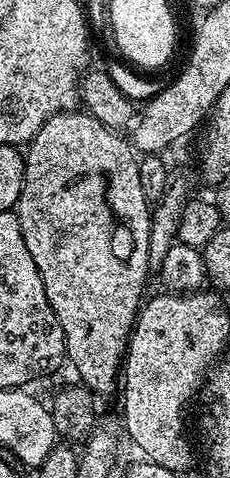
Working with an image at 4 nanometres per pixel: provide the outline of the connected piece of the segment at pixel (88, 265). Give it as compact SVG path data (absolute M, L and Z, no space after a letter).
M84 110L61 111L51 117L35 133L35 137L27 145L25 157L25 180L23 193L16 205L19 229L23 229L23 241L27 241L27 249L31 249L31 257L35 257L35 269L39 269L39 277L43 277L43 289L47 289L47 301L51 301L51 309L55 317L59 317L59 325L63 325L65 338L65 353L68 366L77 370L77 375L82 384L93 392L94 396L109 395L113 390L118 390L119 376L123 371L125 352L129 350L129 336L133 333L133 325L146 298L145 277L151 273L149 265L149 238L151 237L151 203L143 195L142 182L139 181L139 155L132 142L124 139L121 131L112 131L104 127L94 115Z

